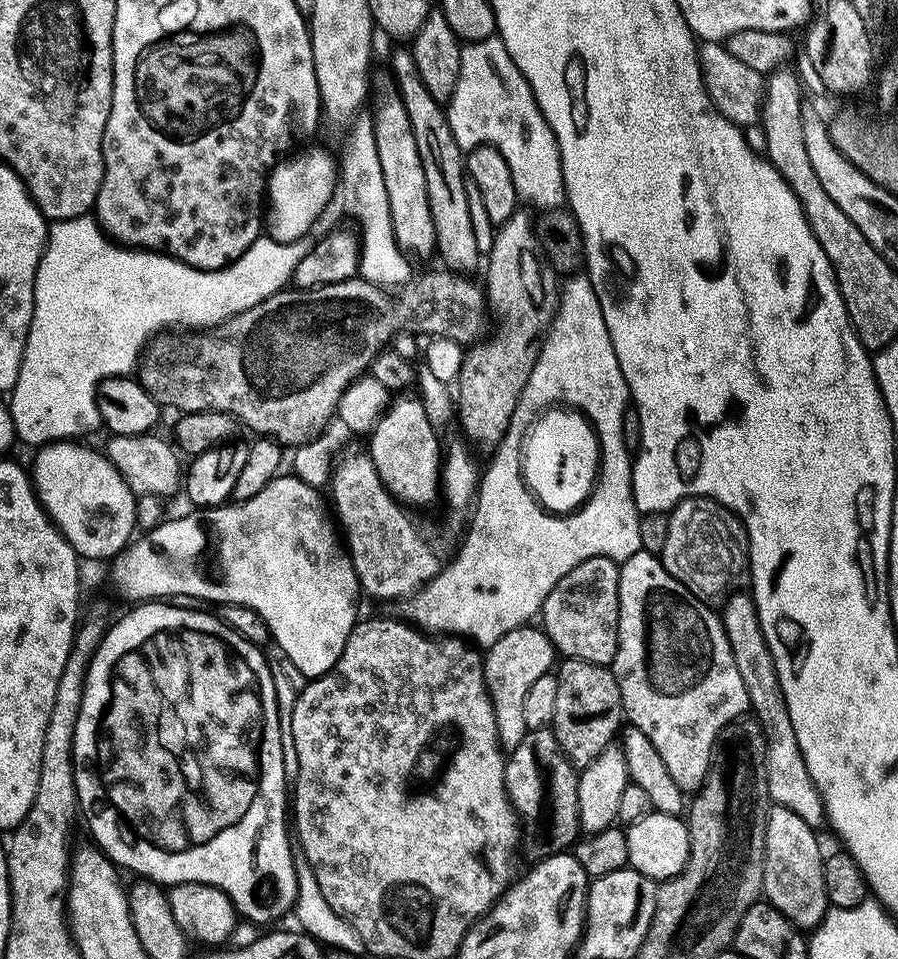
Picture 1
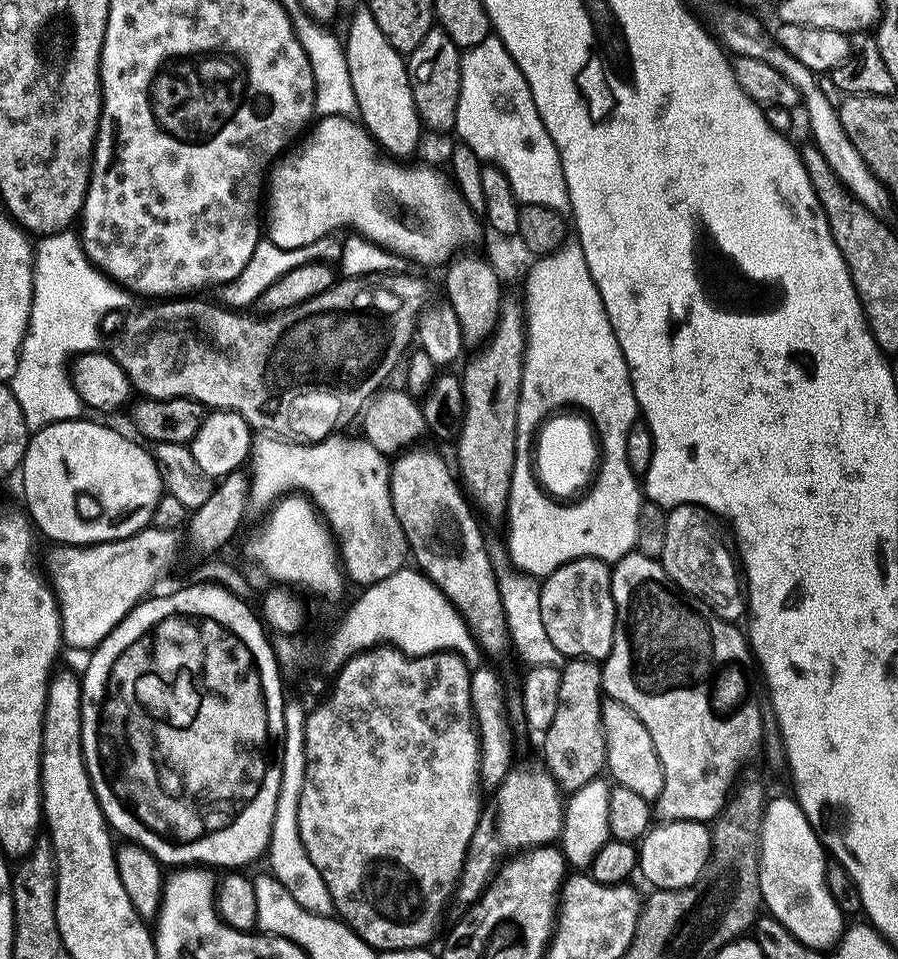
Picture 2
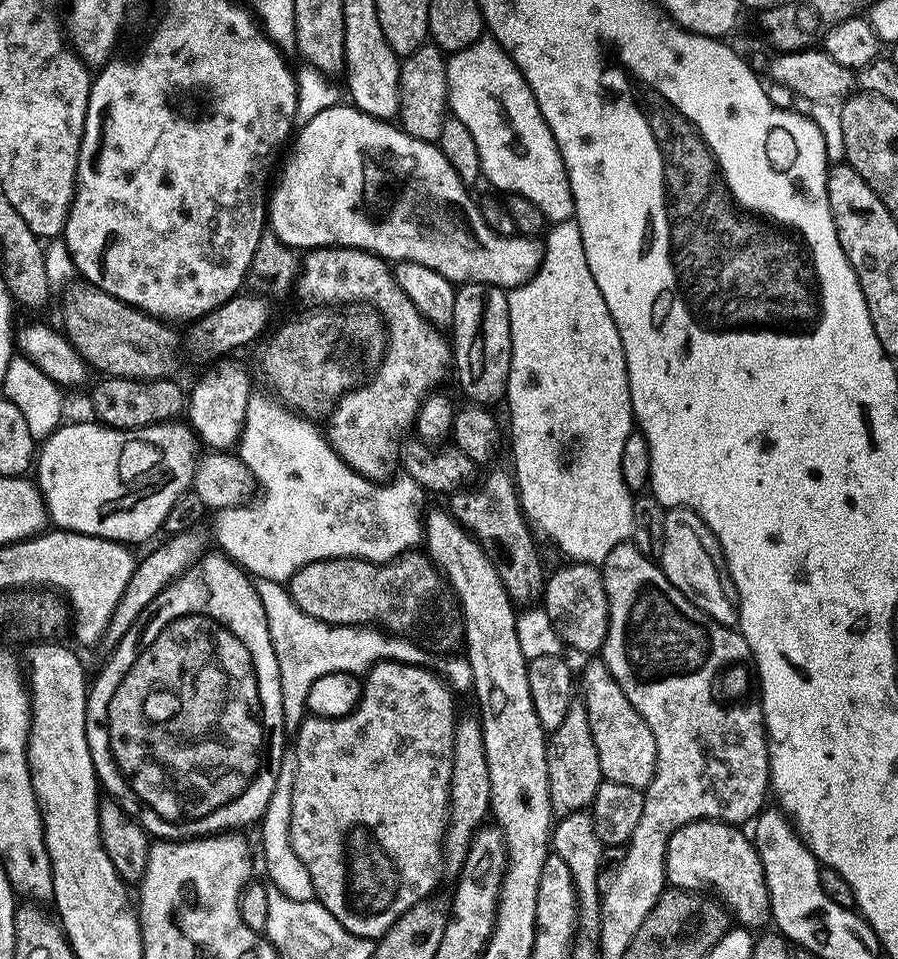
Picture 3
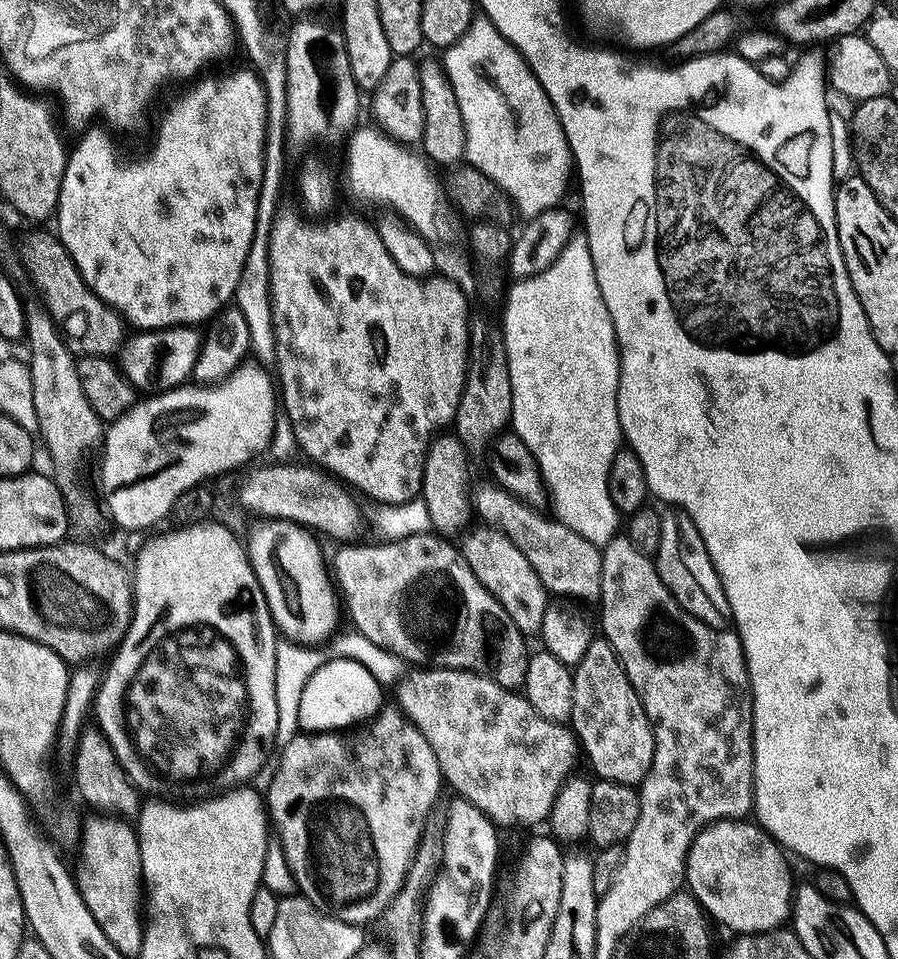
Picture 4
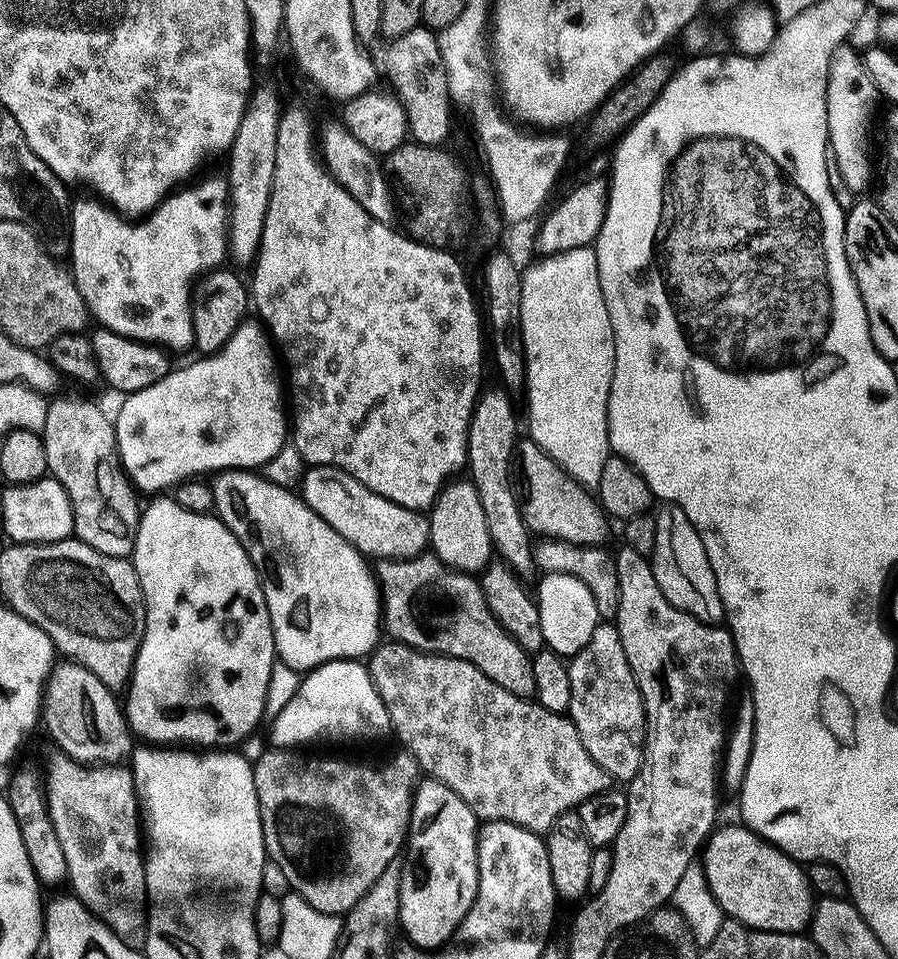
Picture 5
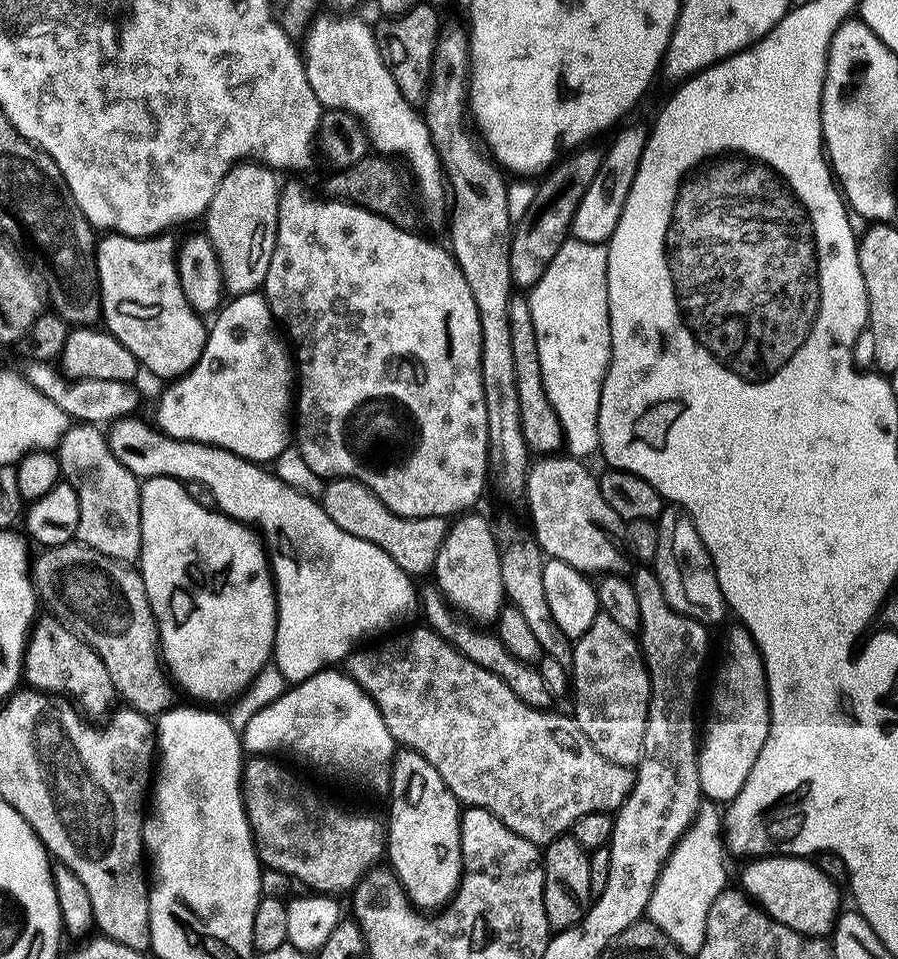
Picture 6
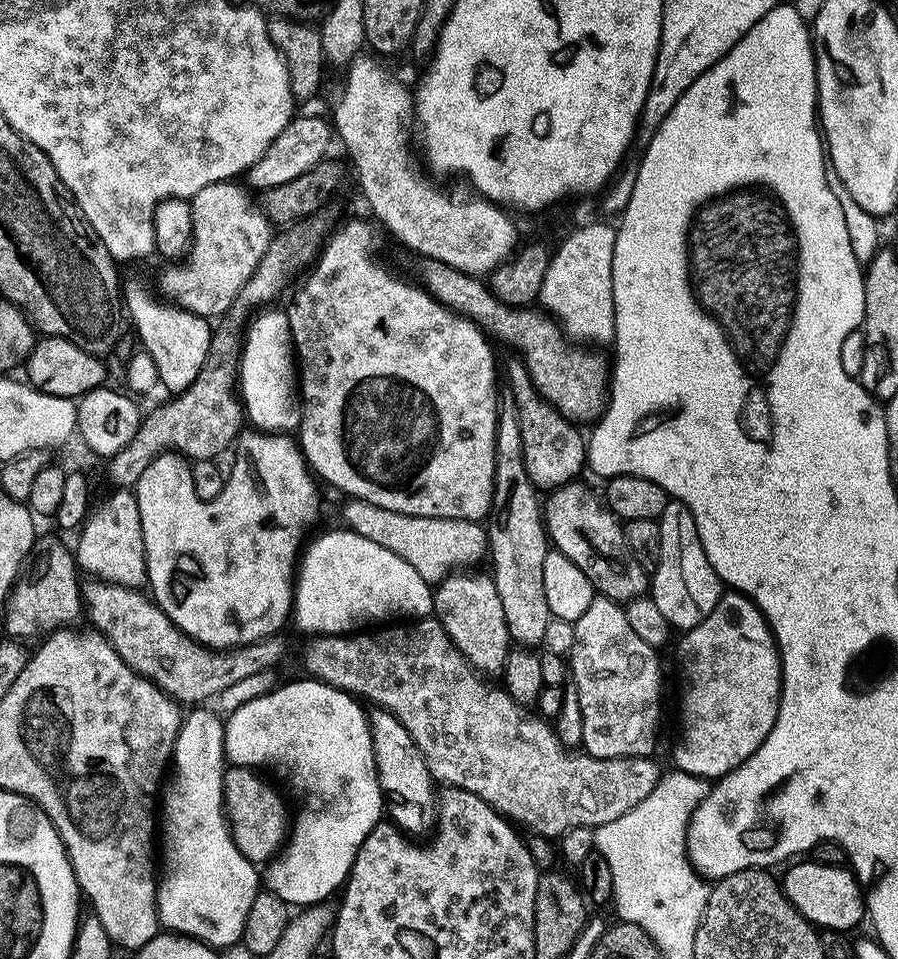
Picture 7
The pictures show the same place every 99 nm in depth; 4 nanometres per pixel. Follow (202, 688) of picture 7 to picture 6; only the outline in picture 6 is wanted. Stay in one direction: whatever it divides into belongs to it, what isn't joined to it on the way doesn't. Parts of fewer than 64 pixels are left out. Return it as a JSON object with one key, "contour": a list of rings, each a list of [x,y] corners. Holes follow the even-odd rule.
{"contour":[[[81,544],[54,548],[31,565],[32,582],[41,605],[71,628],[102,658],[116,687],[117,697],[127,707],[149,718],[159,718],[173,707],[173,685],[166,675],[160,651],[160,628],[144,585],[135,567],[106,559]]]}

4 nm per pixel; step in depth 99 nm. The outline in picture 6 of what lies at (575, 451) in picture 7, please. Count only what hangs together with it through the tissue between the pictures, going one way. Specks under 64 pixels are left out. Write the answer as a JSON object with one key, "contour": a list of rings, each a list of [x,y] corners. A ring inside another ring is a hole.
{"contour":[[[513,295],[509,302],[511,345],[514,346],[515,377],[520,400],[521,425],[531,453],[536,456],[557,455],[565,445],[561,420],[546,397],[546,382],[542,382],[542,362],[538,354],[538,334],[534,330],[532,305],[523,295]]]}

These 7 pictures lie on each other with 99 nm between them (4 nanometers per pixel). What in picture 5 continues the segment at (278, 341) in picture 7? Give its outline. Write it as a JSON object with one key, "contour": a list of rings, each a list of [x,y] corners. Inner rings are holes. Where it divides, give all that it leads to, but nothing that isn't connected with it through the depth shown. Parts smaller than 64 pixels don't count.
{"contour":[[[244,322],[237,332],[230,338],[229,342],[220,352],[212,355],[205,355],[200,358],[197,364],[192,364],[189,368],[177,367],[162,382],[158,382],[154,386],[150,386],[141,392],[131,393],[127,397],[128,400],[120,408],[120,417],[115,417],[116,437],[118,438],[118,446],[120,448],[120,462],[124,466],[125,472],[128,474],[129,480],[132,481],[137,493],[156,492],[152,494],[164,494],[169,490],[175,489],[184,483],[185,480],[193,478],[207,477],[207,472],[211,474],[219,474],[222,472],[231,472],[233,470],[260,470],[289,443],[290,440],[290,420],[284,417],[284,404],[286,408],[286,396],[280,393],[280,376],[282,380],[282,372],[276,369],[276,360],[278,364],[278,356],[272,353],[274,349],[273,341],[270,339],[269,333],[265,331],[259,323],[250,324]]]}

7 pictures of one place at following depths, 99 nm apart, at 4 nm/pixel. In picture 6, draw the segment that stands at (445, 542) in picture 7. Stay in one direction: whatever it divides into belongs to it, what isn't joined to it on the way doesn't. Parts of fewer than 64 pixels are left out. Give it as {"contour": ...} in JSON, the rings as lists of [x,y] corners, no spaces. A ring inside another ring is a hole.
{"contour":[[[333,479],[326,488],[322,503],[336,526],[379,549],[411,578],[418,578],[433,571],[441,546],[448,534],[449,523],[445,517],[428,519],[406,519],[394,514],[368,488],[356,480]]]}

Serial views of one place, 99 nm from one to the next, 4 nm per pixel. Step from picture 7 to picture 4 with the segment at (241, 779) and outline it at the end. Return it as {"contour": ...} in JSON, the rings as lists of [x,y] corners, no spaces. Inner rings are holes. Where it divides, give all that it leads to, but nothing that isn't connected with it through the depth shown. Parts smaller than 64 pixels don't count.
{"contour":[[[388,706],[381,711],[375,720],[357,727],[355,730],[345,731],[343,734],[299,734],[294,742],[282,748],[280,765],[272,776],[266,791],[266,811],[270,817],[271,827],[278,835],[278,841],[285,851],[286,862],[296,879],[299,895],[308,899],[316,908],[325,915],[342,923],[369,926],[379,921],[382,913],[392,906],[396,896],[399,896],[408,877],[413,871],[418,853],[421,851],[420,843],[424,840],[424,831],[428,828],[428,819],[440,800],[440,787],[444,788],[446,781],[438,758],[426,742],[426,738],[400,711],[399,707]]]}

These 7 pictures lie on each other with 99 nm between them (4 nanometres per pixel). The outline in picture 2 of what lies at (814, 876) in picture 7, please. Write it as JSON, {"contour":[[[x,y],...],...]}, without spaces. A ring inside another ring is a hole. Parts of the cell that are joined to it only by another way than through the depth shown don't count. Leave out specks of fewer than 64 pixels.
{"contour":[[[678,820],[664,822],[653,827],[639,845],[639,875],[645,876],[653,889],[682,890],[697,885],[705,875],[705,869],[712,857],[712,833],[707,823],[699,820]]]}

